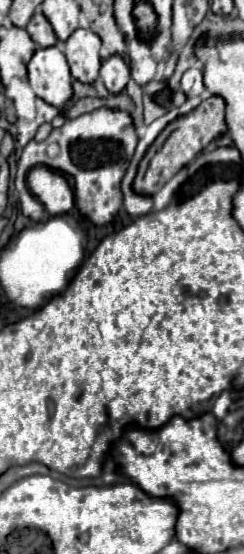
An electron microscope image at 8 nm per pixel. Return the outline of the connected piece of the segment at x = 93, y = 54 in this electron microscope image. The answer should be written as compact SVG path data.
M75 30L63 44L71 76L83 84L93 84L99 78L103 58L99 54L101 38L91 30Z

